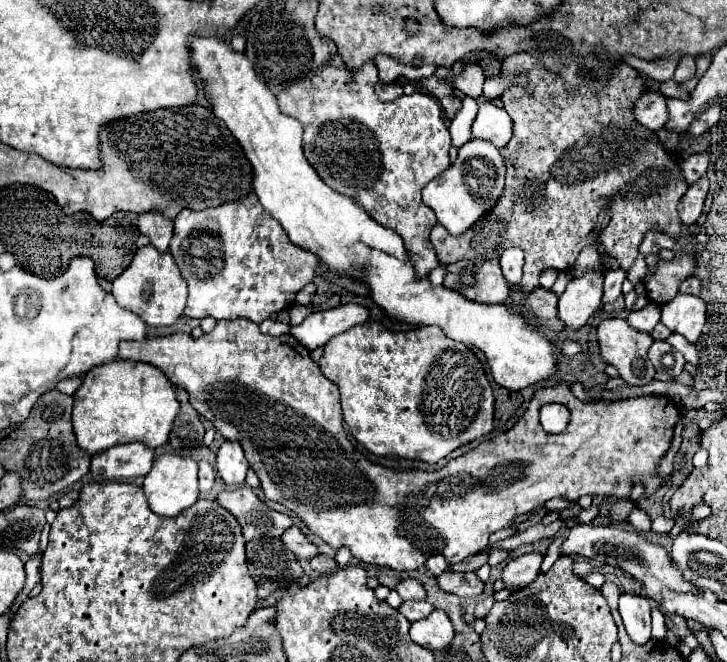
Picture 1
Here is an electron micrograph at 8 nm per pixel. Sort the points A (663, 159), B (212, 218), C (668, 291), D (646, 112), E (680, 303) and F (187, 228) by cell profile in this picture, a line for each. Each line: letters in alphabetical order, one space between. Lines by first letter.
A
B F
C
D
E

